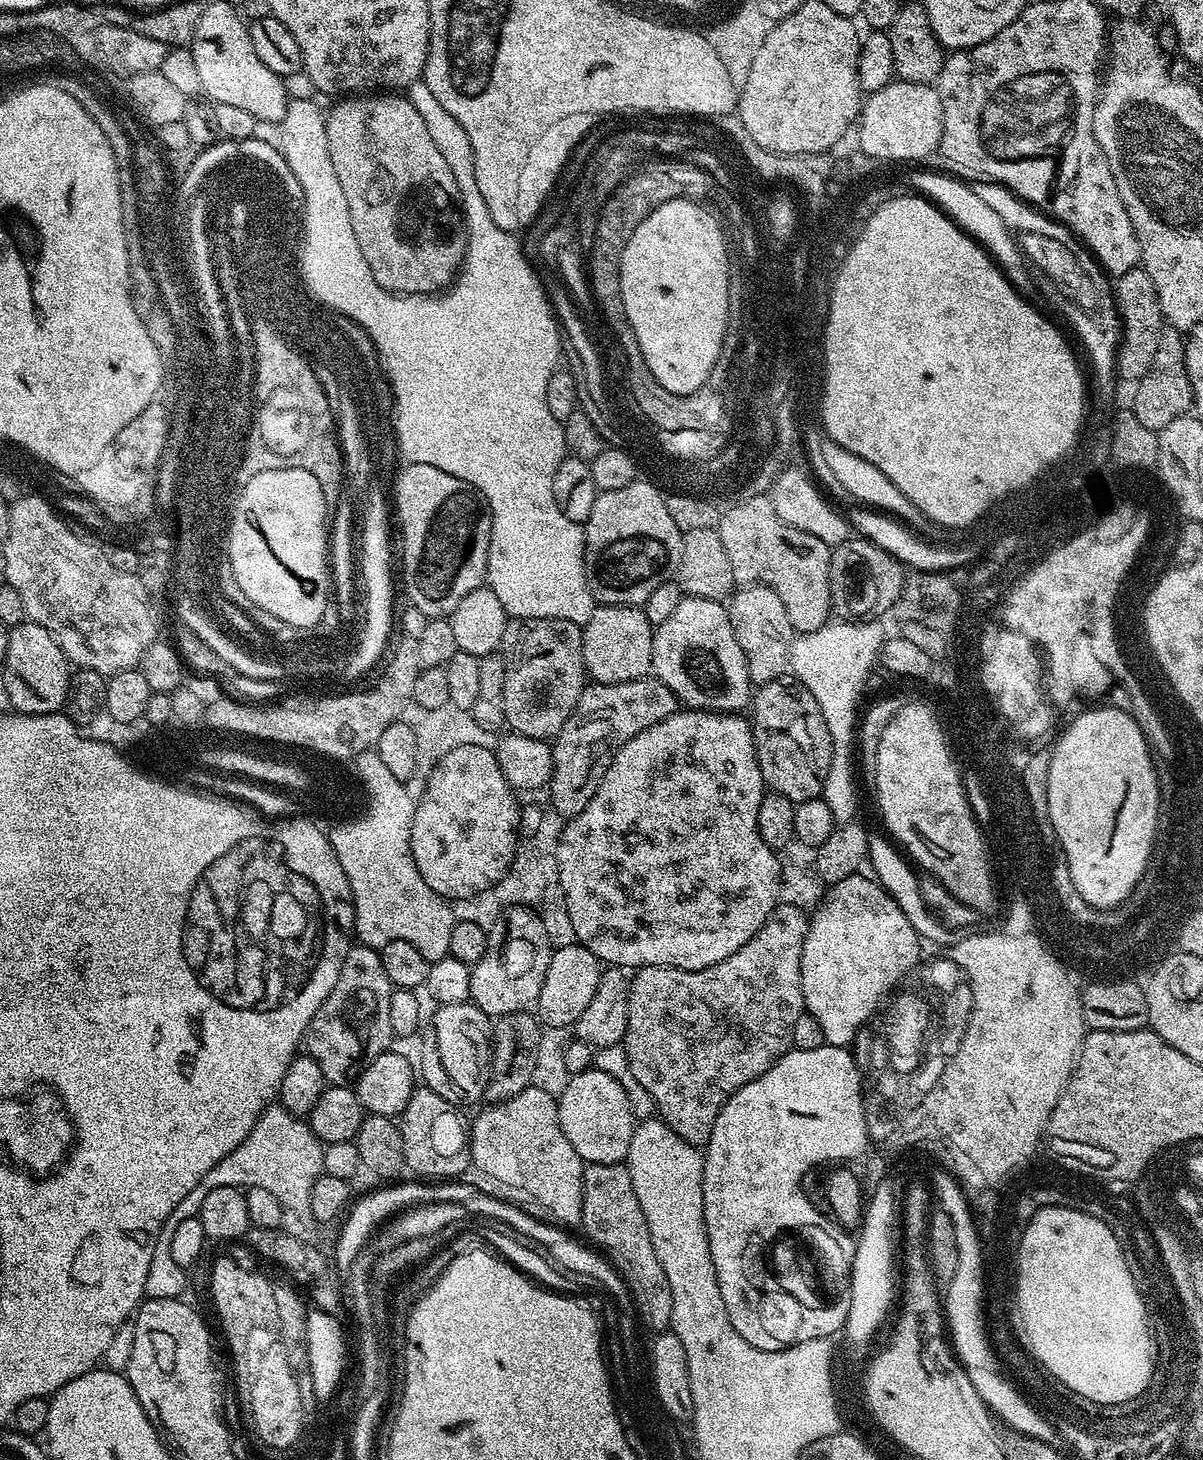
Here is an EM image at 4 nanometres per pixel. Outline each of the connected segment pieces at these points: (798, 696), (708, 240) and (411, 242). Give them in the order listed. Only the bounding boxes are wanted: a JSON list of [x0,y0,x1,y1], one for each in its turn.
[[751,678,832,802],[620,199,725,393],[326,94,468,296]]

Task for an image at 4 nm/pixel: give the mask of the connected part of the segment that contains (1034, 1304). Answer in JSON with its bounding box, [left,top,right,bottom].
[1015,1206,1148,1404]

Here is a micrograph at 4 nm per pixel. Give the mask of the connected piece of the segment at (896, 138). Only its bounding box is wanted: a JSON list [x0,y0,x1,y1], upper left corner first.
[858,78,942,162]

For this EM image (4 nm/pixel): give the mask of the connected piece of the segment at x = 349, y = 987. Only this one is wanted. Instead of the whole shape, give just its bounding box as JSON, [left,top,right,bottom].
[302,946,394,1086]

